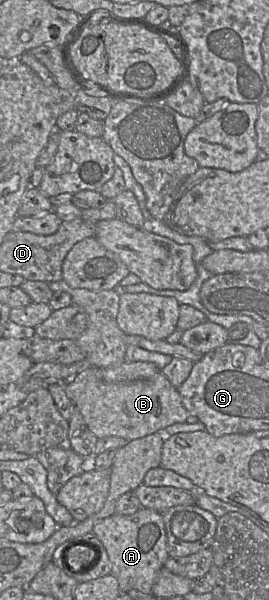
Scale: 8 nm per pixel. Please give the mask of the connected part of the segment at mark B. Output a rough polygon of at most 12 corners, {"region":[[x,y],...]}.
{"region":[[98,367],[65,391],[98,439],[126,441],[186,422],[161,372],[106,383]]}

